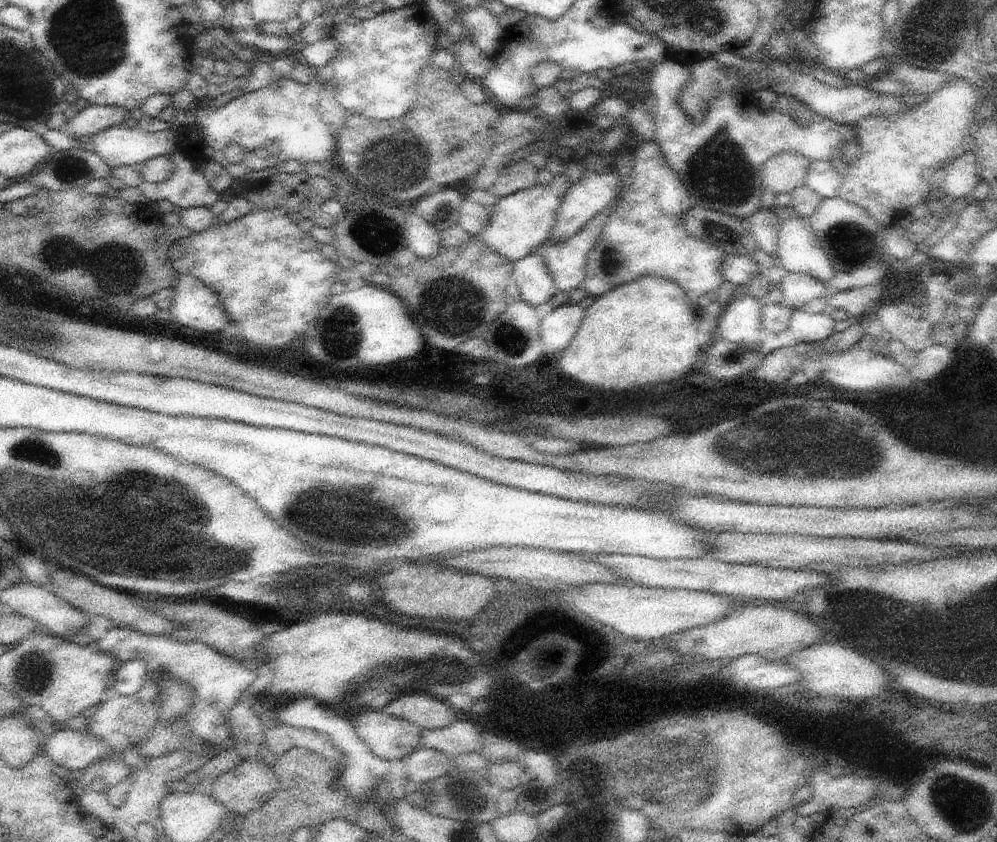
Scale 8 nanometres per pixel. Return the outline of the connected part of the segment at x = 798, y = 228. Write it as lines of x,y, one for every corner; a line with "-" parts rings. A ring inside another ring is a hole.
807,218
781,220
777,252
781,266
789,274
809,274
827,284
837,272
829,254
819,244
819,238
815,238

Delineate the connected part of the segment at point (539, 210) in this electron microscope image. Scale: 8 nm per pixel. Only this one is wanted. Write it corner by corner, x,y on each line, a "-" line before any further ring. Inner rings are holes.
561,174
561,176
553,176
551,184
547,184
547,186
535,184
527,190
519,190
511,196
497,200
497,204
493,208
489,208
491,220
485,226
485,230
481,230
479,238
491,250
503,254
511,262
517,262
525,256
531,256
537,248
543,246
545,240
549,240
553,236
553,226
557,222
559,206
561,206
569,188
571,188
569,178
565,174

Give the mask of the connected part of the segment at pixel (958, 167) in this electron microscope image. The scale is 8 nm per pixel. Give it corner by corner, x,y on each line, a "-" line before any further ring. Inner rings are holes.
965,150
963,156
955,158
949,166
945,166
945,180
939,184
939,188
945,192
947,202
955,198
963,198
967,194
973,194
973,188
977,182
981,182
981,170
977,166
977,160
969,150

